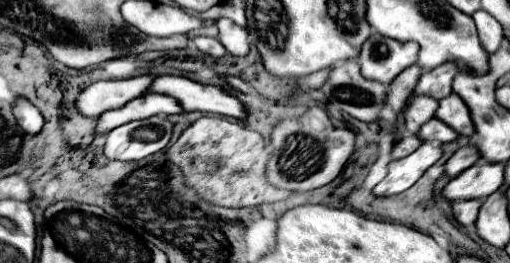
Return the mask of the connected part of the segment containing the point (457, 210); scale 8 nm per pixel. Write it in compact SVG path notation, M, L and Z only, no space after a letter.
M460 200L454 202L454 216L462 226L470 226L478 218L478 210L482 206L482 200Z

